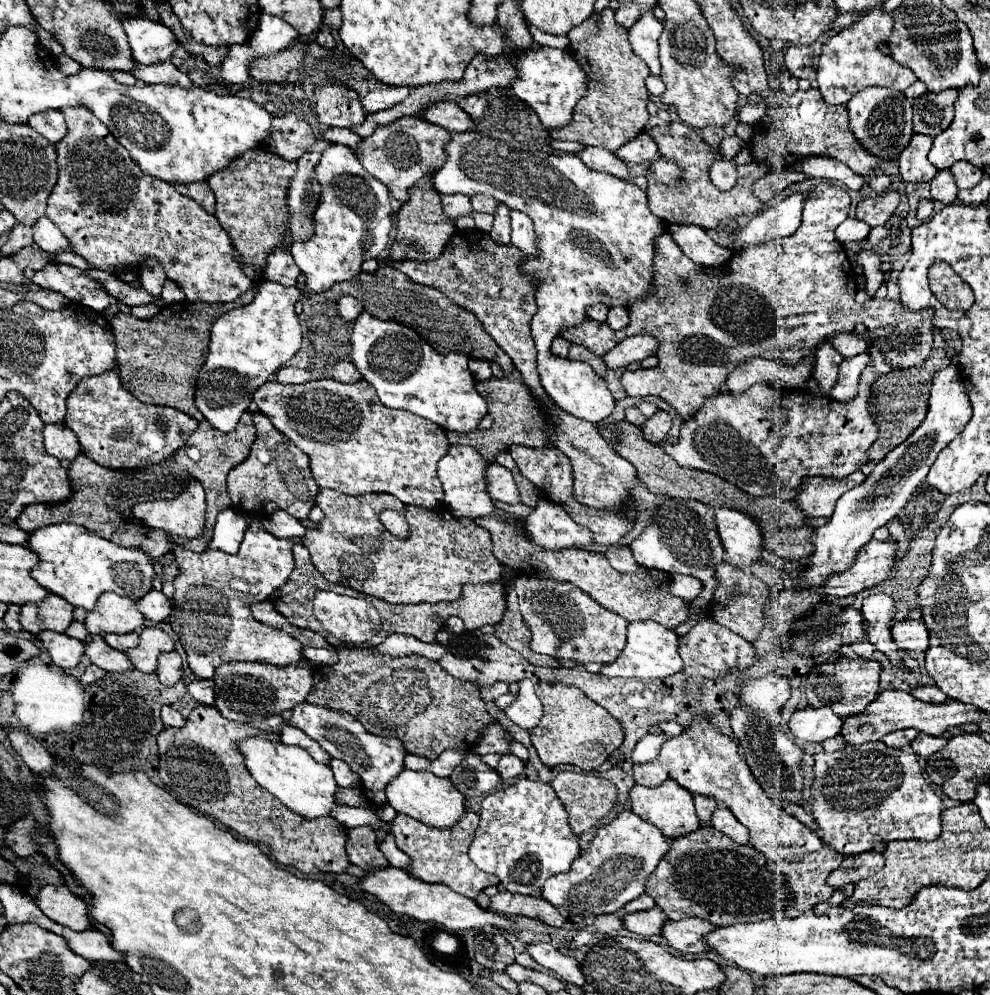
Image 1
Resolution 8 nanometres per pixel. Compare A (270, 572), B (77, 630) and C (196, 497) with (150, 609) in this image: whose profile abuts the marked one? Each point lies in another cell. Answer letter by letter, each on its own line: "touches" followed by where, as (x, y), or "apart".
A: touches (171, 610)
B: apart
C: apart

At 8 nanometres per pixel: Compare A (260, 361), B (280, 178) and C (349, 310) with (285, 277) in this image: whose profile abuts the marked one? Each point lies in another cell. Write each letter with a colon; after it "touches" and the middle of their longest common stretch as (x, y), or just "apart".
A: touches (278, 282)
B: touches (270, 253)
C: apart

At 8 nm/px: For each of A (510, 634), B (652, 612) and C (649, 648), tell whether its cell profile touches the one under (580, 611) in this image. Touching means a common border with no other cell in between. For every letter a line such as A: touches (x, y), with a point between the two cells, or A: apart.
A: touches (527, 625)
B: touches (581, 591)
C: touches (622, 649)

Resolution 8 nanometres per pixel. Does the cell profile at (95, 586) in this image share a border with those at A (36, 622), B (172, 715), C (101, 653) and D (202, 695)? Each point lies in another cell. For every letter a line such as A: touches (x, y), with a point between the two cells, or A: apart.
A: touches (63, 597)
B: apart
C: apart
D: apart

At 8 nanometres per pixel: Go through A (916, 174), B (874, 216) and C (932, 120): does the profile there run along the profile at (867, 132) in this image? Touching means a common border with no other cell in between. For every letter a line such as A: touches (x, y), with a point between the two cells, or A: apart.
A: touches (905, 146)
B: apart
C: touches (912, 117)

